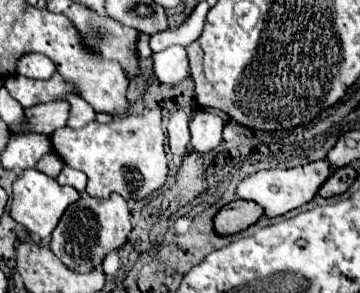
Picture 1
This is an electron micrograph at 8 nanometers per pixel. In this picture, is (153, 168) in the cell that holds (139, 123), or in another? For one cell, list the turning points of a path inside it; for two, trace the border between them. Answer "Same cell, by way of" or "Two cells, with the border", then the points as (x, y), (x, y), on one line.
Same cell, by way of (143, 144)

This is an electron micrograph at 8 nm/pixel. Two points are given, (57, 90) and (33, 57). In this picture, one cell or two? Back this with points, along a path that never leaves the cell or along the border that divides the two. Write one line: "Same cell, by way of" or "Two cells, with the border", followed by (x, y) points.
Two cells, with the border (15, 73), (25, 76), (26, 78), (31, 78), (32, 80), (48, 80), (48, 78), (53, 77), (53, 75), (57, 71)

